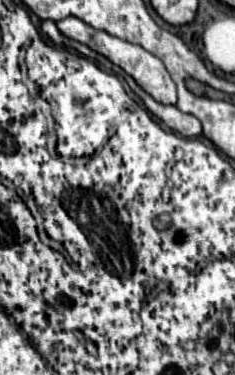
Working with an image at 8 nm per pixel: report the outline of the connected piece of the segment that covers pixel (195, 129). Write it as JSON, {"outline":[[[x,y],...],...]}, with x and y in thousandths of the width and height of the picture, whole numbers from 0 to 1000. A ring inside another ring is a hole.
{"outline":[[[545,203],[545,229],[570,240],[570,251],[613,272],[613,283],[664,309],[681,315],[723,347],[757,352],[783,368],[834,368],[860,357],[860,331],[834,309],[817,304],[783,304],[766,299],[749,283],[698,283],[681,272],[664,272],[638,251],[621,251],[553,203]]]}

